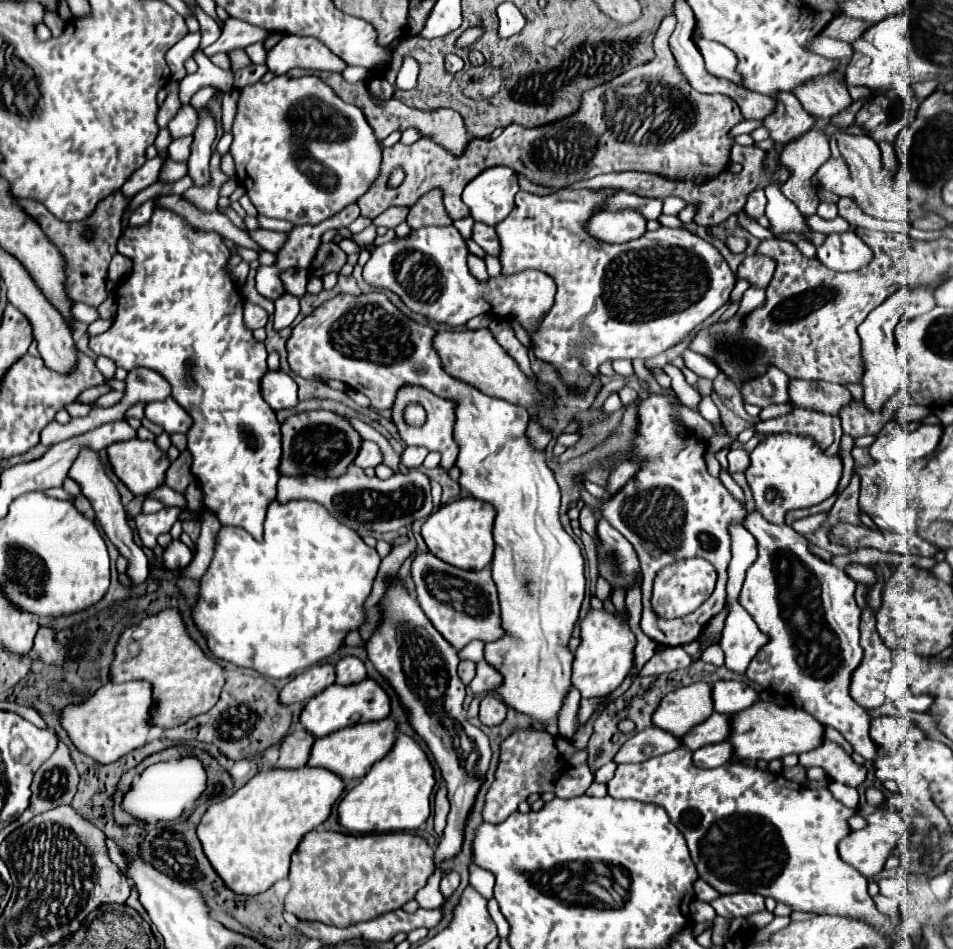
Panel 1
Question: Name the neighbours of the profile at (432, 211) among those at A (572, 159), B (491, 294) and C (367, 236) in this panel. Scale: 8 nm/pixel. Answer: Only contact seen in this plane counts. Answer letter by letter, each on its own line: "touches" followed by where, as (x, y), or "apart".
A: touches (442, 201)
B: touches (432, 225)
C: apart

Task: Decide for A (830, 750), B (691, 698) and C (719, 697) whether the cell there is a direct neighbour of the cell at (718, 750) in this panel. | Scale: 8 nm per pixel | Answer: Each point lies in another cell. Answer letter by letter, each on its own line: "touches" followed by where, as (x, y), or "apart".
A: apart
B: apart
C: apart

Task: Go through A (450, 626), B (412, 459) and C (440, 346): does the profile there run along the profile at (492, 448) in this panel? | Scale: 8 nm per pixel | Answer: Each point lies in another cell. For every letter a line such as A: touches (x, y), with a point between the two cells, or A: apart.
A: touches (498, 604)
B: apart
C: touches (486, 394)

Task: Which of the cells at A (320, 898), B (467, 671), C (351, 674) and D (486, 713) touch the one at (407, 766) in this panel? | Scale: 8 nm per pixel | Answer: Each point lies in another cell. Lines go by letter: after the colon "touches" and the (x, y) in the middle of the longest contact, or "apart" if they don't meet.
A: touches (364, 833)
B: apart
C: apart
D: apart

